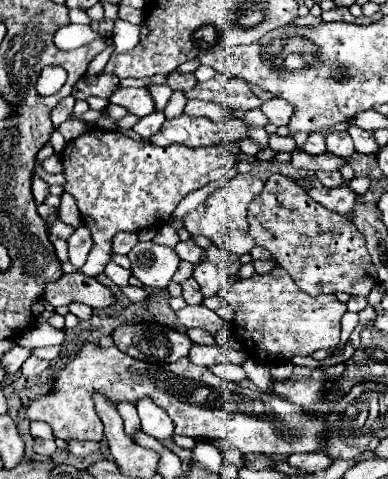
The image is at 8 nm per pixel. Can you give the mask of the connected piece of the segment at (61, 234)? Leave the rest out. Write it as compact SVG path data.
M58 218L56 222L52 222L52 226L50 226L50 232L52 232L56 238L62 238L62 240L66 240L68 236L72 236L74 228L72 228L70 224L64 224L64 222Z

